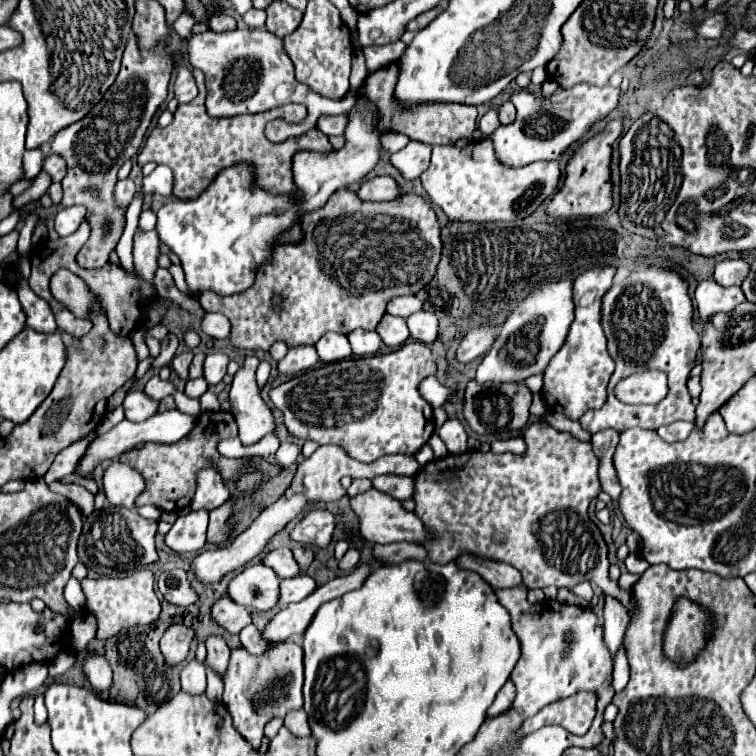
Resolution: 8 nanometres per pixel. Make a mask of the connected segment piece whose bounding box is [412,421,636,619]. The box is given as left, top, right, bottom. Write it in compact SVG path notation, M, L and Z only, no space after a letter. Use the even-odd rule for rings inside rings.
M536 421L532 425L528 425L526 429L526 453L524 455L514 455L514 453L492 453L492 451L466 451L462 455L446 455L442 459L434 459L430 461L426 467L420 469L420 473L416 473L416 493L412 495L414 503L416 503L416 509L414 513L422 519L426 531L428 531L428 537L424 543L424 549L428 551L428 559L434 561L434 563L448 563L450 559L458 559L460 555L464 553L470 553L470 555L476 555L476 557L482 557L482 559L490 559L490 561L502 561L502 563L508 563L512 567L516 567L520 573L522 573L522 579L524 579L524 585L528 589L542 589L542 587L548 587L548 585L554 585L554 587L568 587L572 589L574 585L582 583L582 581L590 581L590 583L596 583L602 591L606 591L608 595L616 597L628 611L630 619L632 615L636 613L636 599L630 591L624 591L620 589L618 581L612 581L610 575L608 575L608 547L602 539L602 533L600 529L596 527L596 523L588 517L588 505L590 501L600 493L600 481L598 481L598 457L594 455L592 451L592 445L590 443L584 443L584 441L578 441L576 437L572 437L570 433L564 433L564 431L556 431L554 427L546 425L542 421ZM494 533L502 533L506 537L506 543L502 545L494 545L492 543L492 535Z

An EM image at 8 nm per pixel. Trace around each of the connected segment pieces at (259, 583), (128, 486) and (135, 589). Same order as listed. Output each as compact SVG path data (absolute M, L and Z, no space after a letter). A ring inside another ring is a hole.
M258 563L244 567L228 583L226 593L234 603L240 603L250 611L268 611L278 603L278 587L280 577L270 567Z
M114 461L104 473L104 493L110 505L134 509L136 497L144 491L144 479L132 467Z
M140 569L124 579L100 577L82 581L82 589L86 593L86 615L94 615L98 619L98 639L108 639L118 635L122 629L130 629L134 625L146 625L158 619L160 615L160 601L152 589L154 575L148 569Z

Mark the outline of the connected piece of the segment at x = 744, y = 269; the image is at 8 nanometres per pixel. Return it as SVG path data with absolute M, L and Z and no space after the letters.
M734 257L734 259L722 259L716 263L716 269L714 269L714 281L720 283L722 287L730 287L730 285L742 285L742 281L746 279L750 271L750 265L740 259L740 257Z

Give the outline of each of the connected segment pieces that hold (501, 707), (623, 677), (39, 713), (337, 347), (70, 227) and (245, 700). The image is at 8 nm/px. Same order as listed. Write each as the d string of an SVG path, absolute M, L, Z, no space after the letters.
M508 681L508 683L498 691L498 695L496 695L494 703L492 703L492 705L490 705L490 709L488 709L488 715L496 717L496 715L504 713L504 711L512 705L514 695L516 695L516 691L514 691L514 683L512 683L512 681Z
M622 643L620 651L616 651L614 655L614 689L616 691L622 691L622 687L628 683L628 673L630 673L630 665L626 659L626 647Z
M38 695L36 697L36 703L34 703L34 719L36 719L38 725L46 723L46 719L48 719L48 711L44 707L44 697L42 695Z
M328 333L328 335L322 335L318 341L316 341L316 353L320 357L320 361L324 363L334 363L334 361L342 361L342 359L348 359L352 355L352 349L348 345L348 339L346 335L342 333Z
M74 205L74 207L66 207L66 209L60 209L58 215L56 215L56 233L60 237L66 237L66 235L72 235L80 223L84 221L84 215L86 215L86 209L80 207L80 205Z
M284 641L274 645L264 657L254 657L246 649L234 649L228 669L224 673L224 707L232 717L236 731L252 745L260 749L264 737L264 725L274 715L286 715L290 709L302 707L302 647L294 641Z

